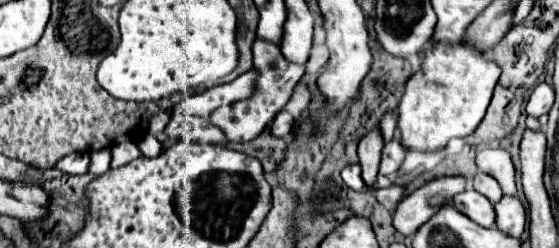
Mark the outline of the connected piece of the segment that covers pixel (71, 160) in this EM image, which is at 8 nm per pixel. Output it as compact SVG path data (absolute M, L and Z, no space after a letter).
M69 154L65 156L65 160L61 160L61 164L57 164L55 168L67 172L67 174L85 174L89 170L89 154Z

